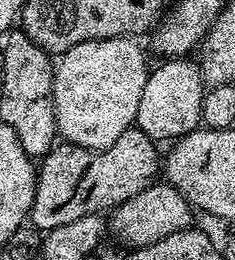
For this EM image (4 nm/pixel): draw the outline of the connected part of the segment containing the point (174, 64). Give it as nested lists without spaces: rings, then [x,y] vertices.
[[[192,57],[166,58],[158,63],[150,69],[147,84],[143,84],[143,97],[139,99],[135,126],[154,143],[169,144],[202,125],[201,109],[207,87],[201,67]]]

